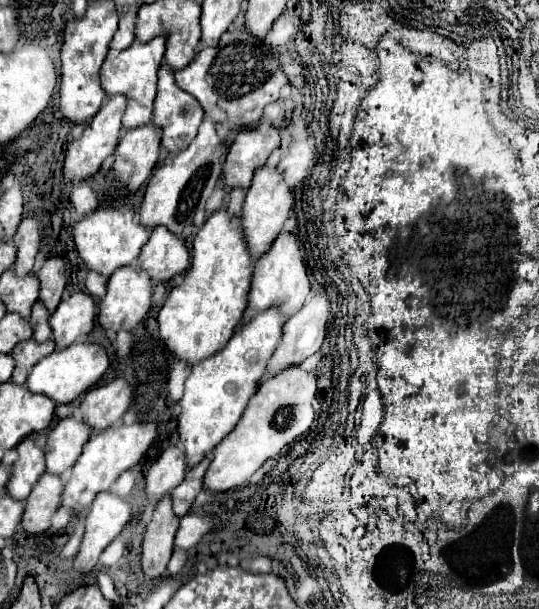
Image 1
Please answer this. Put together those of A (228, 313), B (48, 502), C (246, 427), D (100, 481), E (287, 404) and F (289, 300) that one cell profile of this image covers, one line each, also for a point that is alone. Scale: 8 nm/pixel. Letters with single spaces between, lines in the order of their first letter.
A
B
C E
D
F

